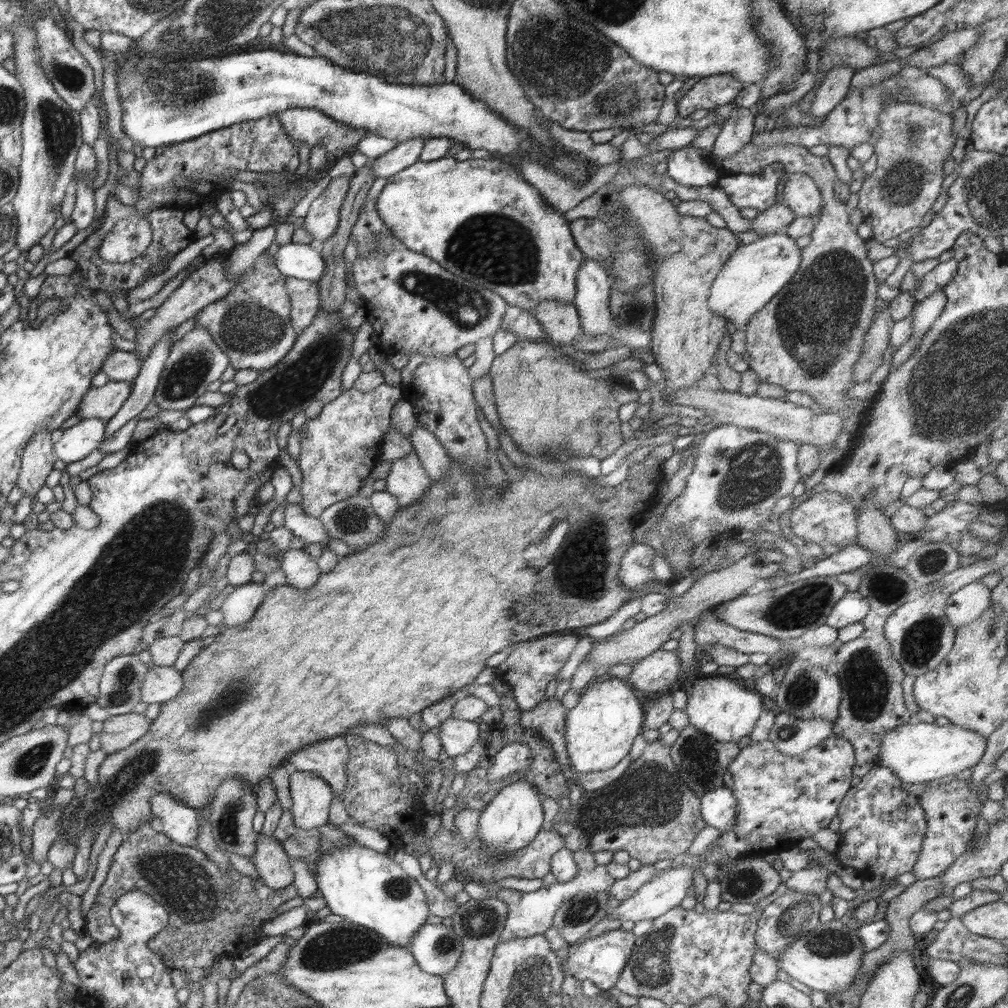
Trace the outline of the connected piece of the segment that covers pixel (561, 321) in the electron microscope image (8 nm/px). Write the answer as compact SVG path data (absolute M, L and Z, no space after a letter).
M543 300L530 312L540 321L550 340L558 344L573 346L572 341L582 332L579 314L573 302Z

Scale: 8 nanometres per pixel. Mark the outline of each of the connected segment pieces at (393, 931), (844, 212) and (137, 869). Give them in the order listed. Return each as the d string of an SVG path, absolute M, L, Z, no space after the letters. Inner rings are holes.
M351 841L344 847L322 853L314 873L319 893L332 914L378 933L394 947L409 948L414 933L427 924L430 908L424 890L394 862L391 853L380 854Z
M749 142L748 144L745 144L738 152L735 152L733 156L723 158L723 160L719 160L719 158L717 158L717 156L715 156L715 154L713 154L711 151L705 152L705 154L706 158L709 160L709 163L718 170L718 174L720 174L721 177L736 174L758 175L762 173L764 169L770 168L772 165L781 164L786 173L802 173L810 176L810 178L814 180L814 182L817 184L817 187L820 189L823 198L823 207L821 208L821 213L817 216L817 222L814 230L809 234L812 237L811 242L806 247L801 249L802 262L800 268L792 277L792 280L790 280L790 282L784 288L782 288L782 290L778 292L778 294L774 296L774 298L770 300L770 302L766 304L766 306L760 312L757 312L757 314L755 314L753 318L749 320L749 323L745 327L747 348L745 357L748 358L750 369L758 375L760 382L776 384L776 386L781 386L788 392L798 391L806 395L810 395L810 397L818 405L826 408L830 413L837 415L842 420L843 430L854 436L862 424L864 412L858 404L850 410L843 410L842 402L850 399L850 396L848 396L848 394L844 394L844 392L854 387L856 384L852 383L852 372L854 372L854 365L856 364L856 361L858 360L865 343L864 335L868 332L873 318L875 317L874 304L876 304L876 300L878 300L878 296L876 295L878 286L876 285L876 277L873 273L874 261L868 258L867 241L858 236L858 233L856 232L857 227L852 227L852 225L850 225L849 216L851 214L851 210L848 208L848 206L842 203L842 201L838 201L838 199L834 197L833 184L837 177L834 166L832 166L832 163L830 163L827 155L823 157L814 156L808 152L808 148L805 146L800 146L799 144L782 144L780 147L760 150L757 146L755 146L755 144Z
M145 820L137 830L125 837L123 843L112 856L105 884L98 892L98 896L87 916L84 917L84 932L91 936L96 943L110 943L121 936L119 929L110 918L110 908L117 903L122 895L132 891L143 891L170 912L168 926L150 940L148 947L158 956L161 956L162 960L165 960L170 970L192 970L194 972L196 968L206 966L204 972L198 972L198 978L192 978L196 982L196 980L206 977L206 974L210 972L209 968L213 966L214 958L220 958L224 955L232 959L246 950L246 947L257 944L264 938L260 934L262 927L282 914L278 913L278 908L284 902L300 897L294 884L284 889L272 889L264 885L264 882L260 879L253 881L246 876L242 876L234 868L224 867L224 869L220 869L218 864L210 861L210 858L206 857L206 854L197 847L176 844L165 833L158 832L151 826L150 821ZM190 952L194 954L194 958L188 958Z

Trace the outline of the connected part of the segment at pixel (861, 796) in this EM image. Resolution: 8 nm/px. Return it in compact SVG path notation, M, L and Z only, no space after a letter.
M877 765L872 767L868 774L861 777L858 784L851 786L846 796L839 804L837 812L840 818L839 833L841 834L835 857L844 867L854 868L855 871L864 872L868 876L882 876L882 880L894 880L904 874L911 872L918 861L922 850L923 836L926 832L925 814L917 810L919 799L914 794L909 794L902 789L903 782L889 768Z

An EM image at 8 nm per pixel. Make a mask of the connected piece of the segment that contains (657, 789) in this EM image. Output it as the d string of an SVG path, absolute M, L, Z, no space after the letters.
M661 739L654 741L652 743L648 743L640 757L638 759L632 761L630 763L629 769L624 773L622 778L615 780L612 784L601 788L600 790L596 790L594 792L584 791L583 792L583 799L580 803L575 807L571 804L570 815L568 815L568 819L564 821L564 823L553 824L553 830L558 832L560 836L564 837L564 842L566 844L566 848L570 851L578 851L578 850L590 850L591 852L598 852L598 851L612 851L613 853L625 850L628 852L631 858L636 859L642 863L642 865L654 865L658 861L662 860L679 860L682 858L683 854L688 852L690 845L694 838L696 838L696 834L705 827L704 819L701 815L700 810L700 797L696 796L682 780L680 780L680 776L676 772L676 766L674 766L674 761L670 756L670 747L666 747L666 745L662 744Z

